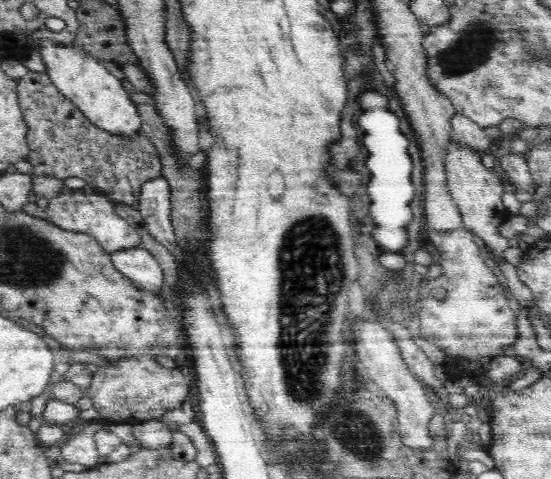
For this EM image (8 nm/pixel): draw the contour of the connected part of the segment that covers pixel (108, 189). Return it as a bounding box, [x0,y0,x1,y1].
[18,72,163,207]

